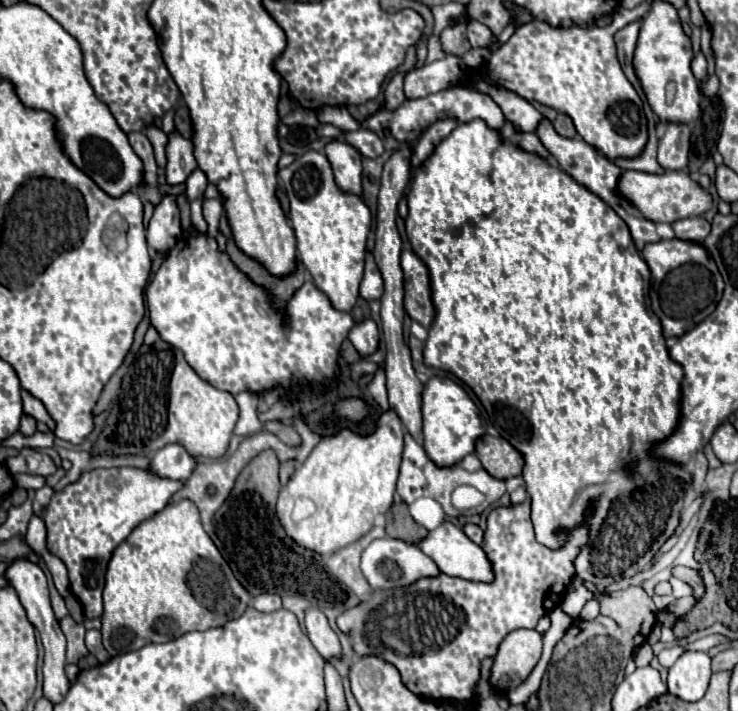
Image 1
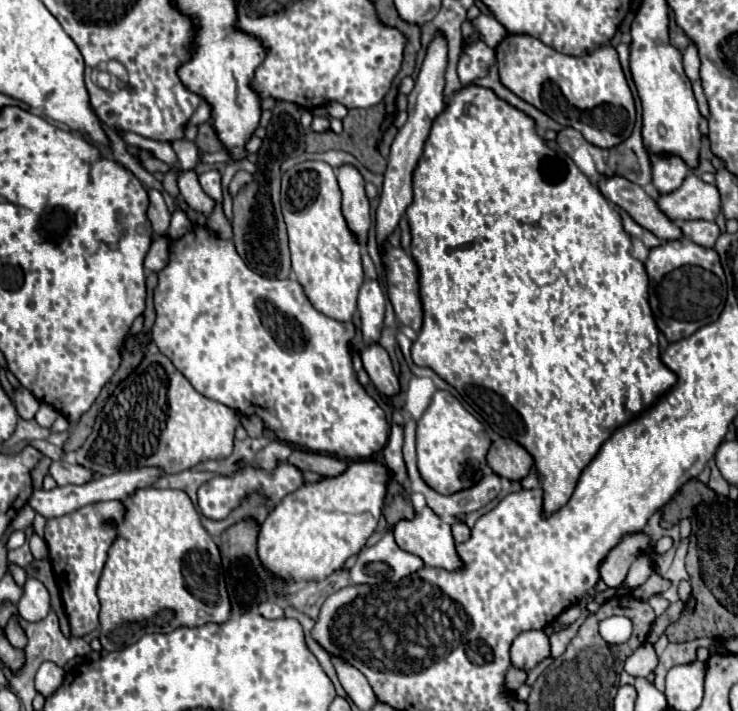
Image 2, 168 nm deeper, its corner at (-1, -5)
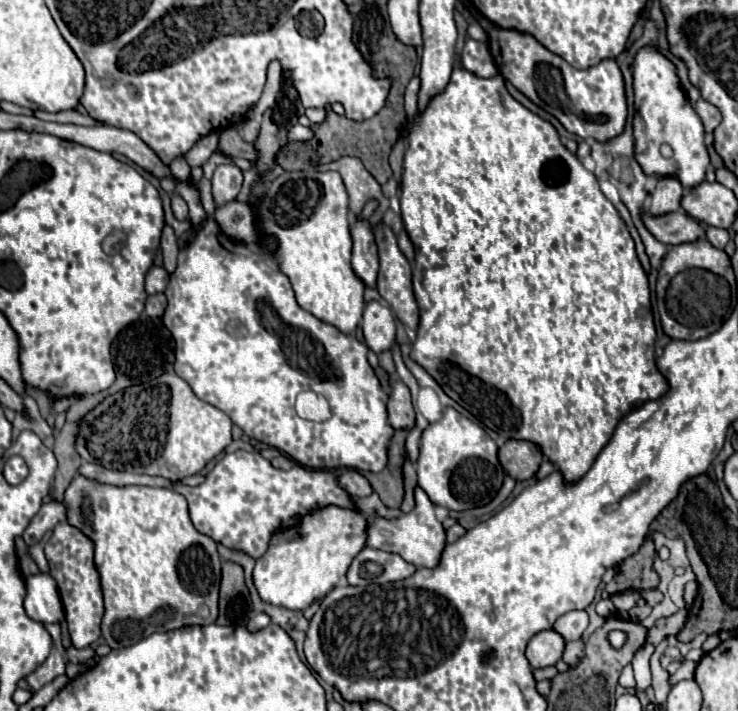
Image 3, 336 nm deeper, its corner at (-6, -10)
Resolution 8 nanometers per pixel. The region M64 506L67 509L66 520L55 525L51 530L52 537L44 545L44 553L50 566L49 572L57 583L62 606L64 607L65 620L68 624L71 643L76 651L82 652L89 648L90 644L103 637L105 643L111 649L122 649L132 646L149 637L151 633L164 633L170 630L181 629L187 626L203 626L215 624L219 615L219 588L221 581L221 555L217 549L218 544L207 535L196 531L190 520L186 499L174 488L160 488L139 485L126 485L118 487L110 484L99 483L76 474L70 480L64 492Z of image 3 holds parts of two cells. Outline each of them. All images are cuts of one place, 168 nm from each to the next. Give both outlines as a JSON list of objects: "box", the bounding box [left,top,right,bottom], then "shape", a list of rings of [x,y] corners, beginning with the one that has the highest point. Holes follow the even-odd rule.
[{"box":[64,474,221,649],"shape":[[[76,474],[70,480],[68,487],[64,492],[64,506],[67,509],[66,520],[69,525],[78,529],[88,539],[94,543],[94,565],[98,576],[100,577],[100,587],[103,596],[103,613],[101,622],[101,636],[106,640],[105,643],[111,649],[122,649],[132,646],[149,637],[151,633],[164,633],[170,630],[181,629],[187,626],[203,626],[215,624],[219,615],[219,588],[221,581],[221,555],[217,549],[218,544],[207,535],[202,535],[196,531],[192,520],[190,520],[189,509],[186,499],[182,494],[175,491],[174,488],[160,488],[139,485],[126,485],[118,487],[110,484],[99,483],[84,477],[82,474]]]},{"box":[44,521,105,652],"shape":[[[61,521],[51,530],[52,537],[44,545],[44,553],[50,566],[49,572],[57,583],[71,643],[82,652],[101,637],[101,622],[105,612],[100,577],[94,565],[94,543],[82,532]]]}]

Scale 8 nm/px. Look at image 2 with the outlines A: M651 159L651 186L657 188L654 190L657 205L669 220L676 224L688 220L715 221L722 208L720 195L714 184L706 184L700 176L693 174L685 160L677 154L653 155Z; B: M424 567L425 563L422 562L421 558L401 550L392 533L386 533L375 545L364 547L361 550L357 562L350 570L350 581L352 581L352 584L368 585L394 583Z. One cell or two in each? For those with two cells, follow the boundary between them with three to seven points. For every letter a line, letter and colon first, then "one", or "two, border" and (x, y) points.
A: two, border (690, 171), (671, 192), (658, 192), (655, 194)
B: one

